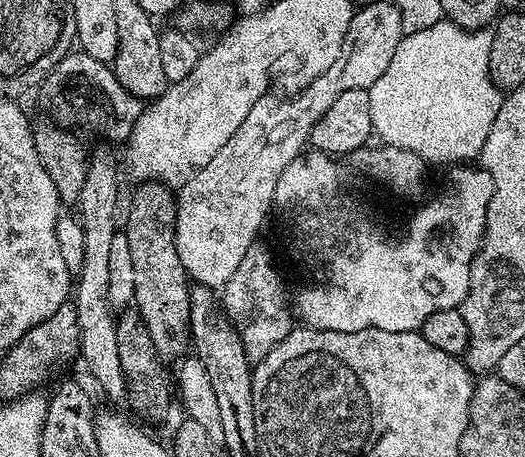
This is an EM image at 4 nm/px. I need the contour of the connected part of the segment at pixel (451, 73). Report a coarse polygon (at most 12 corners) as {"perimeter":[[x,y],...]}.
{"perimeter":[[491,30],[405,34],[367,88],[375,138],[475,160],[502,92]]}

